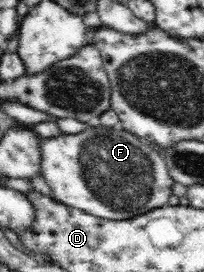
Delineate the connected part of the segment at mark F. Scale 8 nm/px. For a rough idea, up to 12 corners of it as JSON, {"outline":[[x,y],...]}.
{"outline":[[95,119],[38,136],[52,196],[128,220],[168,205],[152,142]]}

